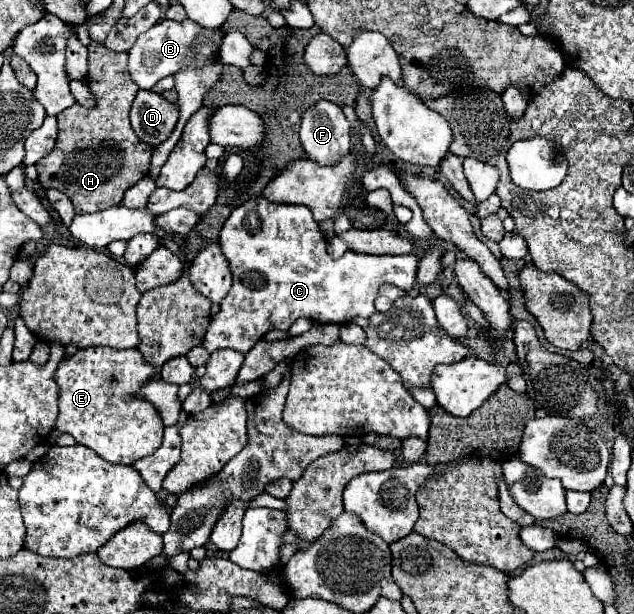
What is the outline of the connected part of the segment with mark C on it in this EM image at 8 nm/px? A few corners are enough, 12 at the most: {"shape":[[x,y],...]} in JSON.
{"shape":[[306,205],[220,229],[234,285],[204,347],[250,351],[298,317],[370,317],[416,255],[326,253]]}

